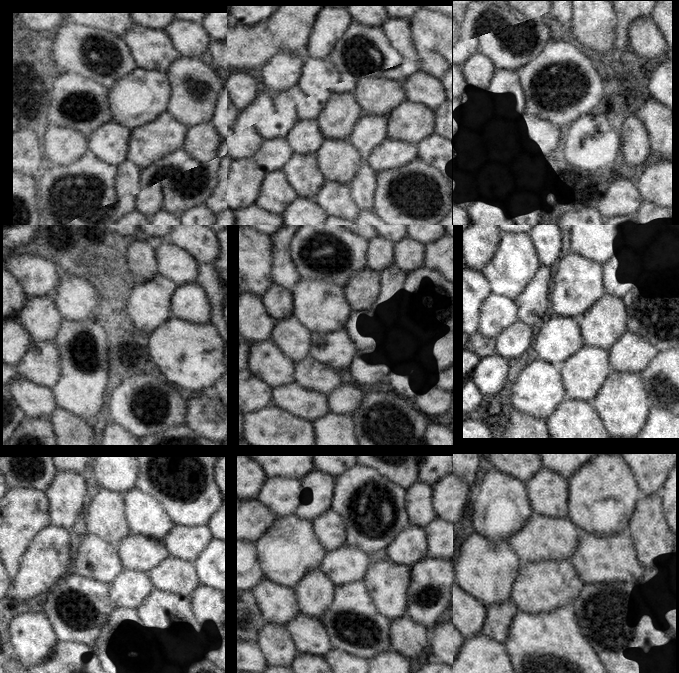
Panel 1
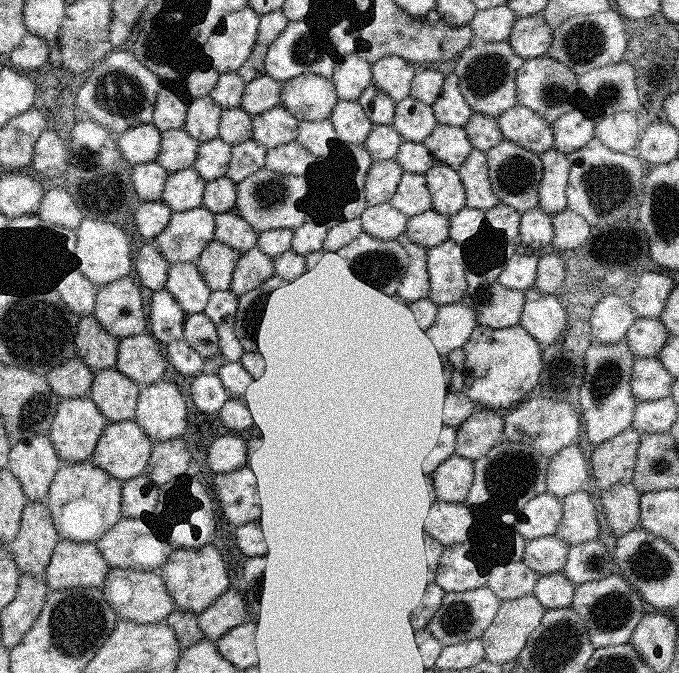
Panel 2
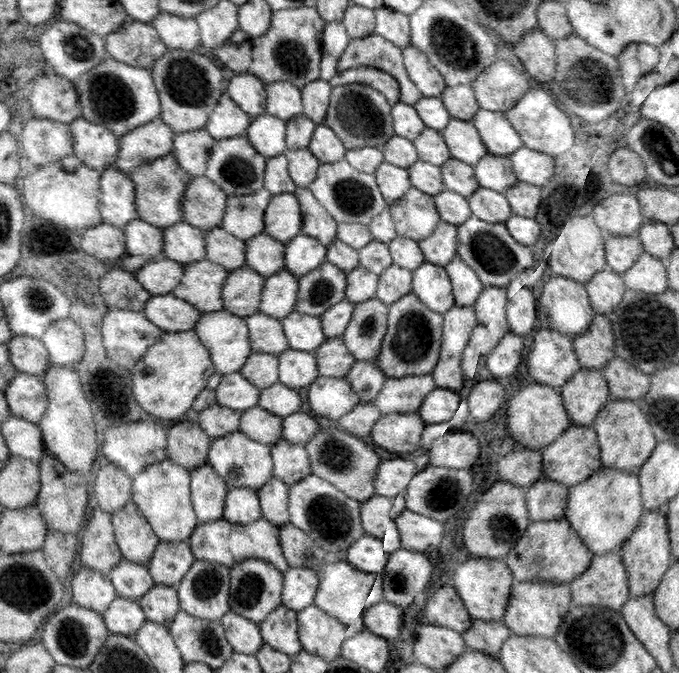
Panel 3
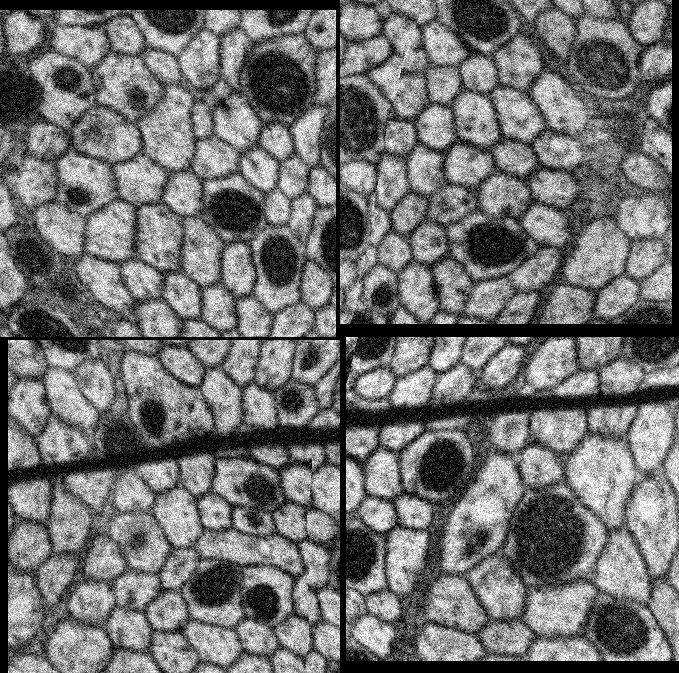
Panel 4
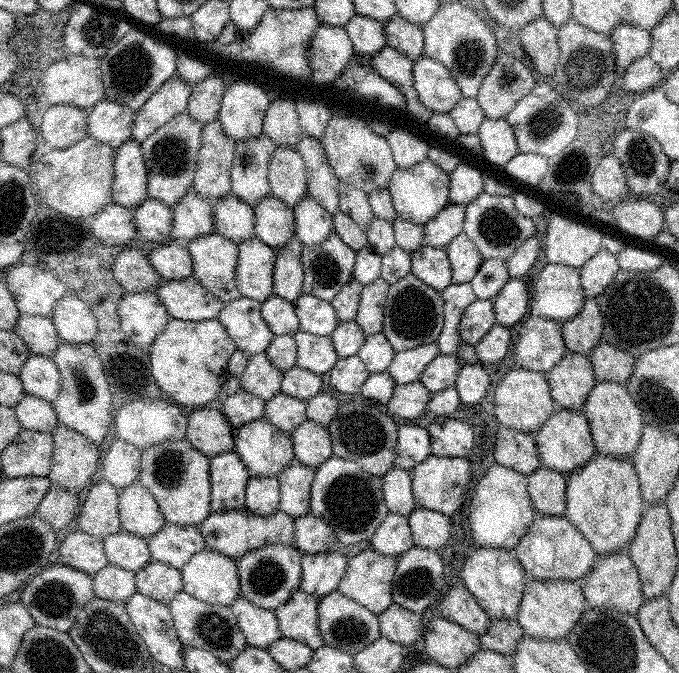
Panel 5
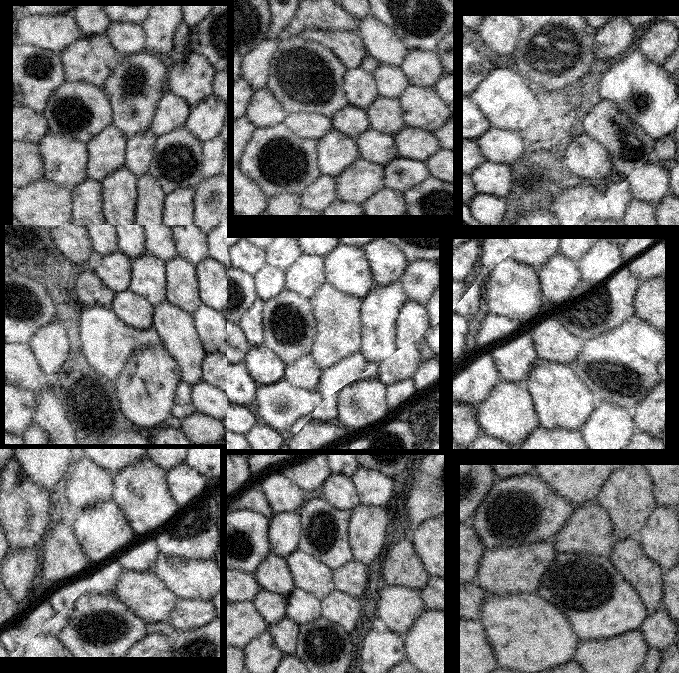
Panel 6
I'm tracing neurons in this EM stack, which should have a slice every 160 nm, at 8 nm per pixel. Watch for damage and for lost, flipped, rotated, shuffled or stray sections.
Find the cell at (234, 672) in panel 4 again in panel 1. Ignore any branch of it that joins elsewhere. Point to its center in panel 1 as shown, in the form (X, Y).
(276, 644)

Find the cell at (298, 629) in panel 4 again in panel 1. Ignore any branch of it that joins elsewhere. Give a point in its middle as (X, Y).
(316, 593)

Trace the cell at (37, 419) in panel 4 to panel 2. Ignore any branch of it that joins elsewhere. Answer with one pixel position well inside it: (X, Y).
(678, 356)

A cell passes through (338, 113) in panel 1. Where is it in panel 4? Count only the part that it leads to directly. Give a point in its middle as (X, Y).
(324, 187)

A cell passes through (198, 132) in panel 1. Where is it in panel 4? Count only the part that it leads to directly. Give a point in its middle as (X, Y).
(185, 197)

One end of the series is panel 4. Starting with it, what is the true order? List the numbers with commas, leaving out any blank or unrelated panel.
4, 6, 3, 5, 2, 1

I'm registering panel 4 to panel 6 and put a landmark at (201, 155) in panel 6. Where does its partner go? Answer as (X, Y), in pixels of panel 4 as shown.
(264, 207)

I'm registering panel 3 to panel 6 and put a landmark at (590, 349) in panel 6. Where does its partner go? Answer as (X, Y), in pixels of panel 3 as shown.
(657, 391)

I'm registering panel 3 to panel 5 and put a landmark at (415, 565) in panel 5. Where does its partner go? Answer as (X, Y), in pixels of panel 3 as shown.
(403, 564)

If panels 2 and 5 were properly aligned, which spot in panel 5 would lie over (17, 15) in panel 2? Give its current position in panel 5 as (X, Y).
(653, 30)

